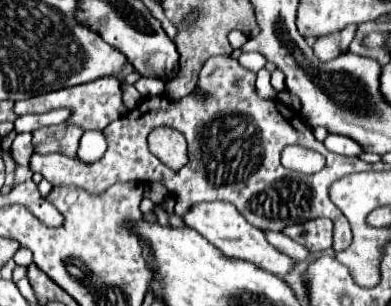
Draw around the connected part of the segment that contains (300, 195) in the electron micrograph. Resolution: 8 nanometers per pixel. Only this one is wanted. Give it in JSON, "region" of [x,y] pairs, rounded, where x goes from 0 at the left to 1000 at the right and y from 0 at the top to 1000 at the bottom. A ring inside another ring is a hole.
{"region":[[[591,183],[535,190],[514,222],[504,281],[514,301],[535,307],[529,333],[504,333],[494,314],[473,314],[453,333],[437,333],[422,314],[366,320],[340,366],[284,399],[263,431],[274,451],[274,493],[243,536],[212,536],[197,513],[166,516],[161,503],[84,503],[74,542],[84,562],[110,569],[136,608],[202,608],[228,634],[258,634],[294,595],[417,595],[427,627],[448,641],[453,706],[478,699],[478,686],[509,660],[570,654],[591,660],[627,719],[662,752],[724,758],[734,739],[765,725],[790,725],[821,706],[847,712],[857,725],[857,817],[872,824],[893,810],[903,758],[887,712],[877,712],[872,686],[847,660],[841,608],[887,569],[959,556],[959,542],[923,516],[841,497],[765,373],[754,418],[754,359],[724,333],[662,320],[652,307],[652,242],[621,229]],[[412,412],[458,425],[478,451],[483,529],[453,562],[407,529],[407,516],[376,484],[381,431]],[[739,471],[821,497],[836,516],[831,549],[795,575],[724,549],[714,503]]]}

